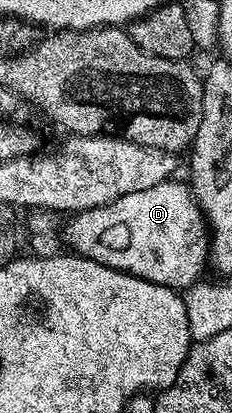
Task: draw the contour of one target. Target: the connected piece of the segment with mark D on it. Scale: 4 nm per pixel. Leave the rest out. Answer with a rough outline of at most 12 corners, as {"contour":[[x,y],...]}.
{"contour":[[178,180],[79,210],[70,251],[184,292],[211,230]]}

